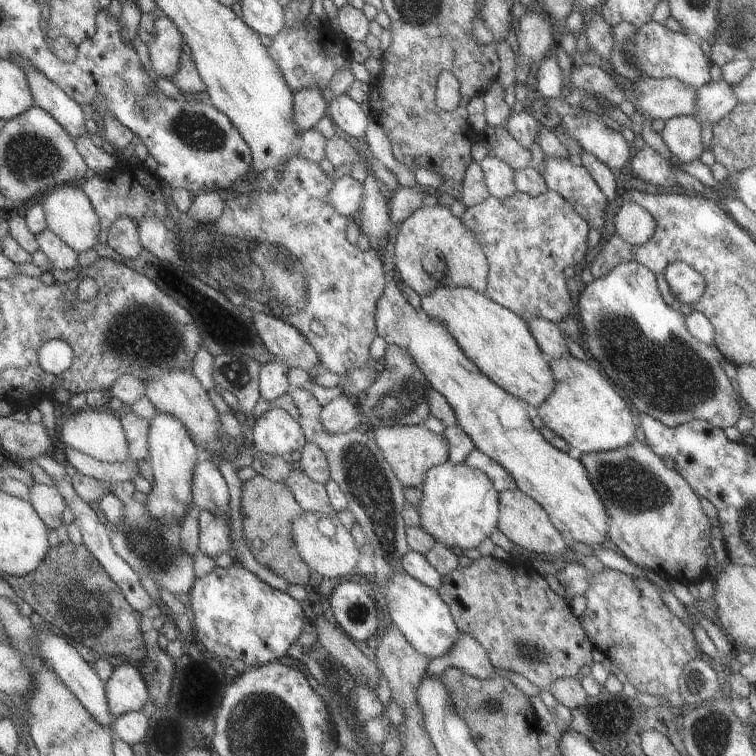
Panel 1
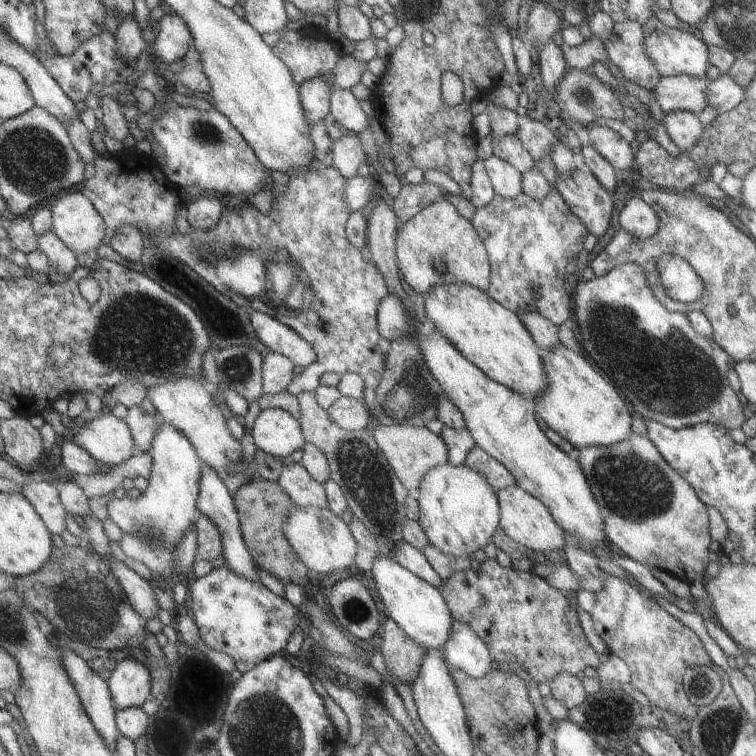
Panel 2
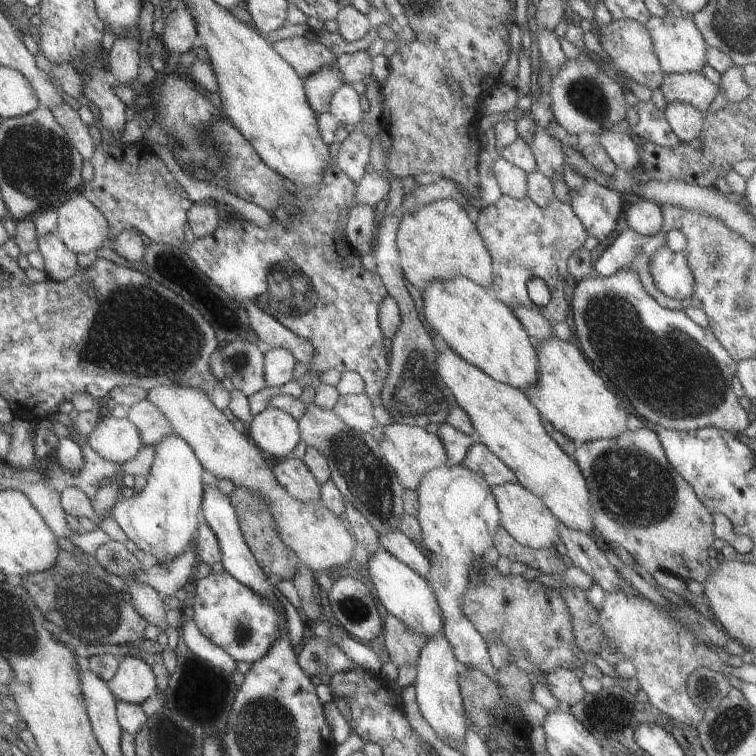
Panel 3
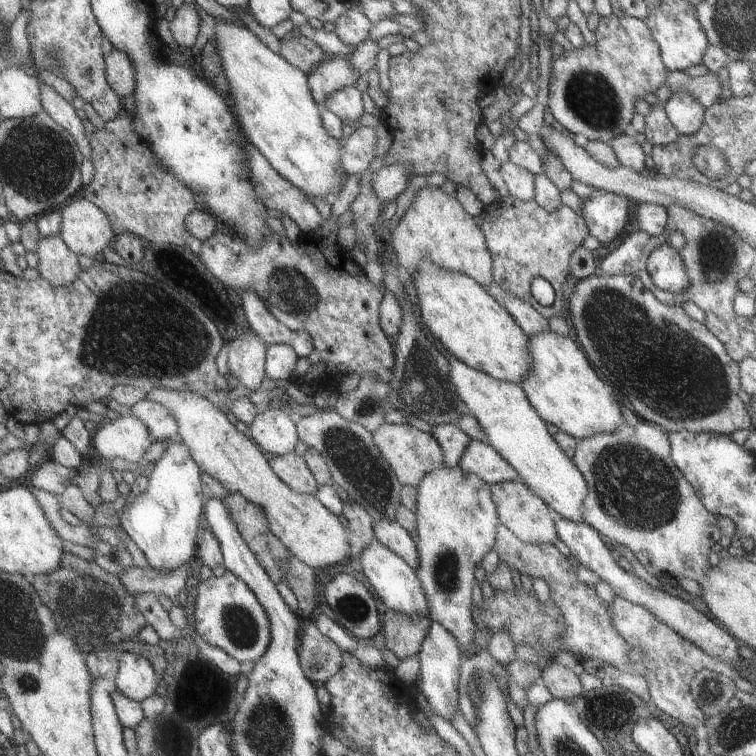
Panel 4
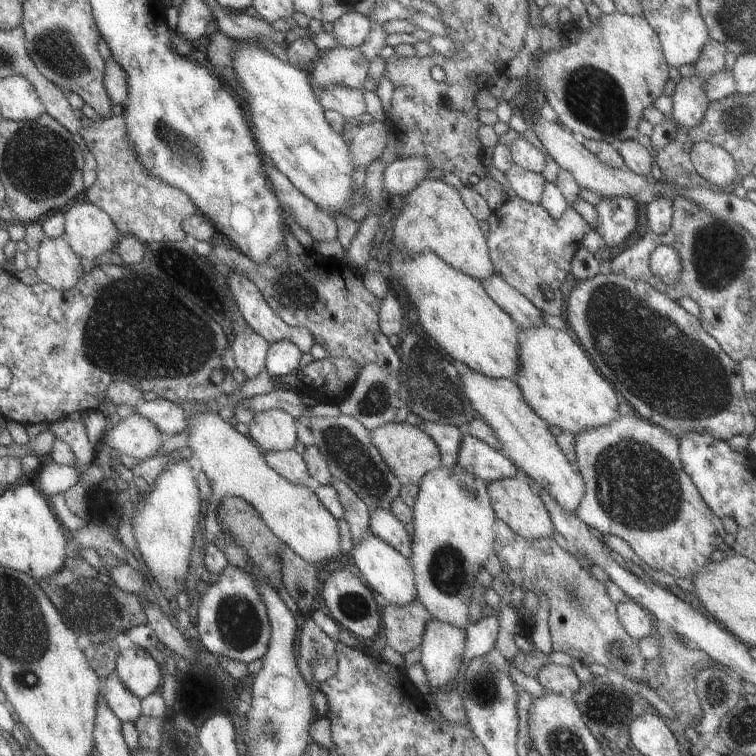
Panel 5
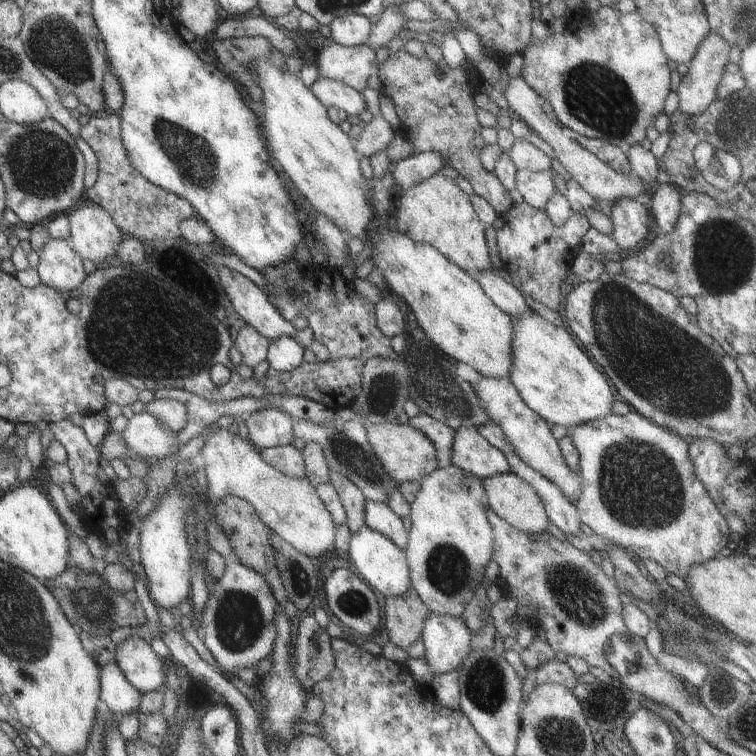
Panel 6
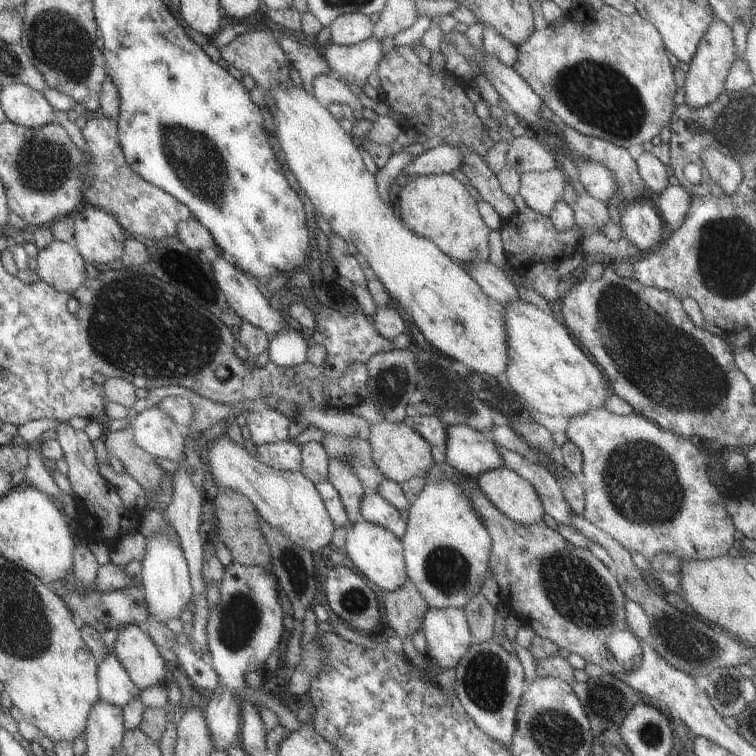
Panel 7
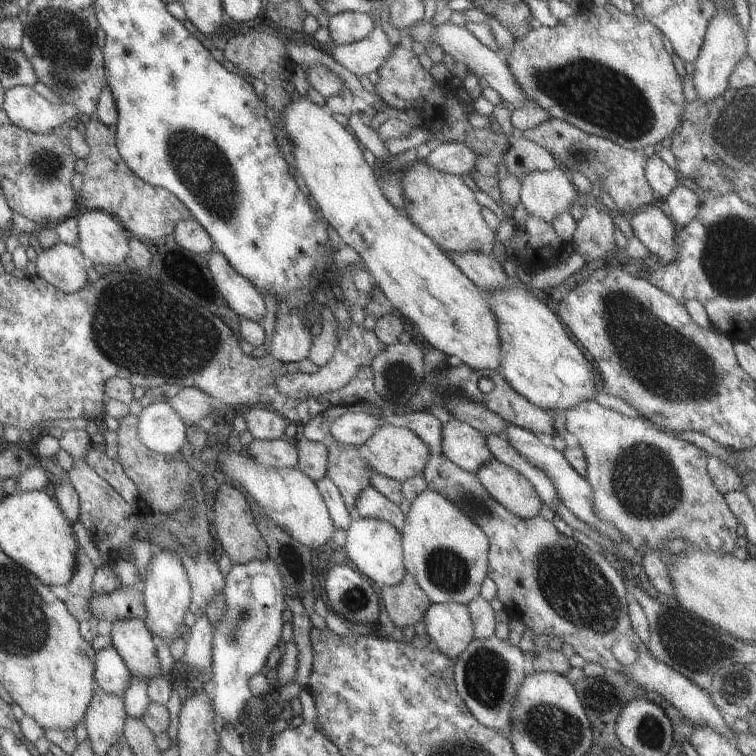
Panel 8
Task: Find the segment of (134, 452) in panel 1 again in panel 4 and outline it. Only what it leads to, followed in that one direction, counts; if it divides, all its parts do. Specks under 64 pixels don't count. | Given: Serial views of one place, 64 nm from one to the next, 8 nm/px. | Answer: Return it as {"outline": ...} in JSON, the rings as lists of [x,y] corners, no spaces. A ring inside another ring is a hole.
{"outline":[[[146,398],[133,404],[126,412],[144,423],[156,441],[170,440],[178,434],[176,419],[167,406]]]}

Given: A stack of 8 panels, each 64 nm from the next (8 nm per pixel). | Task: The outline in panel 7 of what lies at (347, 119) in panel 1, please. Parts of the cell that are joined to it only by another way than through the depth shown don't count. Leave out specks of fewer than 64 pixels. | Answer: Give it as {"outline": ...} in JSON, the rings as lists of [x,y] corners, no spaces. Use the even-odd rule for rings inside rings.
{"outline":[[[323,73],[313,79],[314,96],[325,107],[330,103],[345,104],[354,110],[361,112],[362,106],[357,96],[336,74]]]}

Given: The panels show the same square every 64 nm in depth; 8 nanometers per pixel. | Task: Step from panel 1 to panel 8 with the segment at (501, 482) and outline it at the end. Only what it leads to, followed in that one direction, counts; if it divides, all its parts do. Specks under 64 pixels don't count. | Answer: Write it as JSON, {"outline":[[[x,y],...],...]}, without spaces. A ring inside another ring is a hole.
{"outline":[[[452,419],[441,426],[441,452],[462,470],[475,473],[482,464],[494,459],[485,443],[486,436],[470,424]]]}

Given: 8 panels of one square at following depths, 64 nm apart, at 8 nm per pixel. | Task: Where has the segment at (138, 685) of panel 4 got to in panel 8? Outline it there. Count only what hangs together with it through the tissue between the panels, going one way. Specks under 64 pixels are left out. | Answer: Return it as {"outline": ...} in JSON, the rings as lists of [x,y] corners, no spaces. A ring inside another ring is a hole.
{"outline":[[[116,619],[110,636],[111,645],[124,659],[132,675],[150,680],[161,674],[153,636],[144,620]]]}

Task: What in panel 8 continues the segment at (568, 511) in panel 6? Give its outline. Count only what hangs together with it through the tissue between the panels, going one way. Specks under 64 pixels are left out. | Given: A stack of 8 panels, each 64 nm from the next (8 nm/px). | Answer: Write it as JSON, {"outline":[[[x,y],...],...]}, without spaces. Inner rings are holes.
{"outline":[[[488,435],[485,438],[491,456],[498,459],[506,466],[518,471],[525,476],[536,489],[540,500],[555,512],[555,504],[560,501],[557,498],[556,489],[552,481],[545,475],[543,470],[535,467],[528,459],[518,454],[512,445],[500,435]]]}

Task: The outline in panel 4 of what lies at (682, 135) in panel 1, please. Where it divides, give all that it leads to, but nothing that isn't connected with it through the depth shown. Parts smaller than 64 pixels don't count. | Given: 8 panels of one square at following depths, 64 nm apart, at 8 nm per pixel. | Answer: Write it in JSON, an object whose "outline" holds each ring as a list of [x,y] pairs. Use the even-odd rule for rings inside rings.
{"outline":[[[686,91],[674,93],[663,106],[680,135],[694,134],[703,123],[705,108]]]}

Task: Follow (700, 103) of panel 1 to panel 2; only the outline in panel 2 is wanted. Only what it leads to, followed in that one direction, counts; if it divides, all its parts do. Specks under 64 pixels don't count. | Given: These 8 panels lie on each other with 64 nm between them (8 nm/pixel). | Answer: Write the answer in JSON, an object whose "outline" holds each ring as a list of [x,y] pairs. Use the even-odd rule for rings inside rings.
{"outline":[[[722,72],[717,80],[709,81],[707,88],[707,106],[716,106],[718,114],[732,110],[746,100],[745,88]]]}

